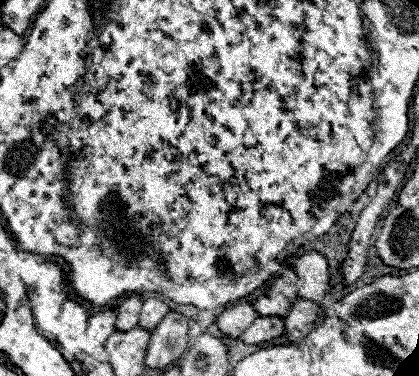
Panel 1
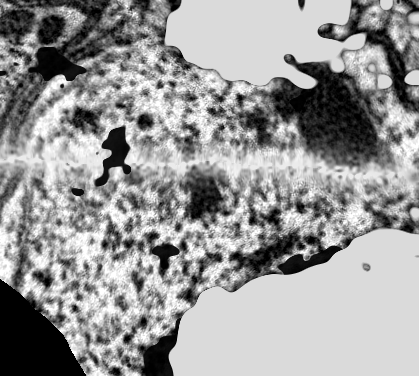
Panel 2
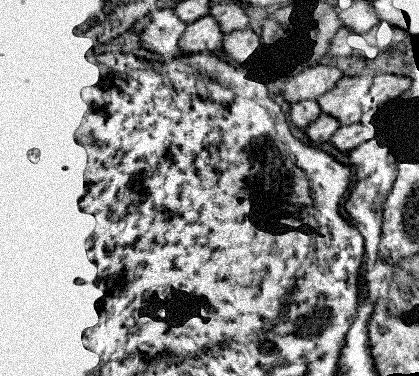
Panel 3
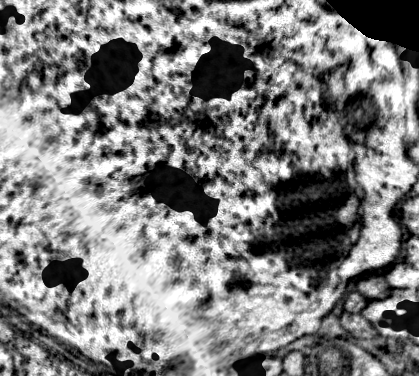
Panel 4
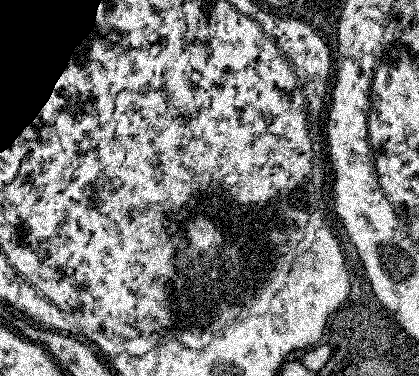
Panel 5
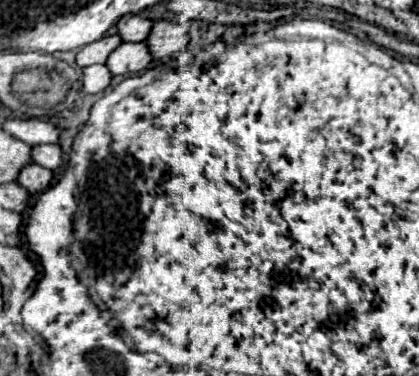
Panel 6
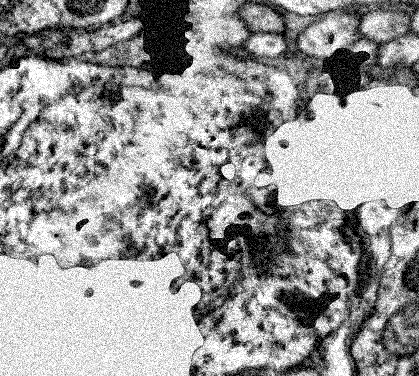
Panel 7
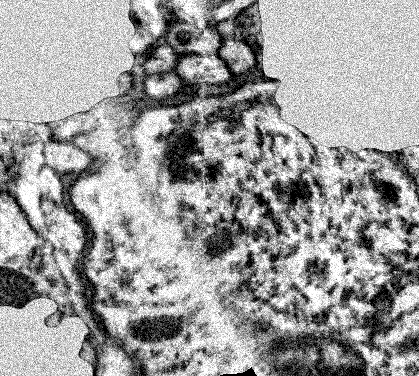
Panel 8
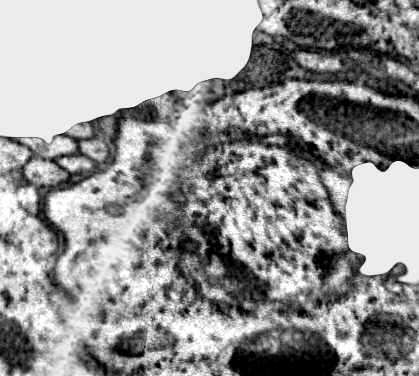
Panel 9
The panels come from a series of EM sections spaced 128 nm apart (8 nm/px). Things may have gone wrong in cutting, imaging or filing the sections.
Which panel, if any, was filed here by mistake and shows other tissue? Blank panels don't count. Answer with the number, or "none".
5

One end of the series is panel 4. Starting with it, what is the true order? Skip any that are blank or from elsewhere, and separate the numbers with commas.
4, 2, 6, 3, 1, 7, 8, 9

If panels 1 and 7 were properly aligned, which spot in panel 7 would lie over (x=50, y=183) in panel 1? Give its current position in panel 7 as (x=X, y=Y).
(x=310, y=266)

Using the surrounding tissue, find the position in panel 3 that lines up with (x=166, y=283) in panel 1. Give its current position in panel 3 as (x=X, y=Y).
(x=269, y=136)

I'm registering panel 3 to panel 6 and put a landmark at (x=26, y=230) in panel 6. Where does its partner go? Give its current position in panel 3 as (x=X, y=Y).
(x=353, y=164)

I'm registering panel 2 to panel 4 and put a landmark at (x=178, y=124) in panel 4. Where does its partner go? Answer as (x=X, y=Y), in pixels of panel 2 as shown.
(x=255, y=254)

